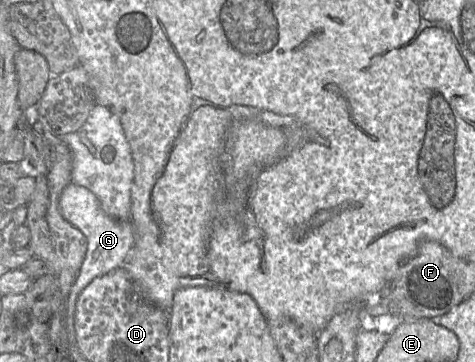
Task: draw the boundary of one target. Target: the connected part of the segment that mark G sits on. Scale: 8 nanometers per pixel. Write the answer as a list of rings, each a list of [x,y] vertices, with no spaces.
[[[68,184],[62,191],[59,199],[61,215],[76,228],[78,227],[87,239],[85,259],[78,271],[67,301],[66,328],[68,341],[77,345],[74,315],[79,294],[96,278],[122,267],[126,257],[135,242],[135,233],[130,220],[116,220],[108,216],[102,209],[97,197],[88,189]]]

